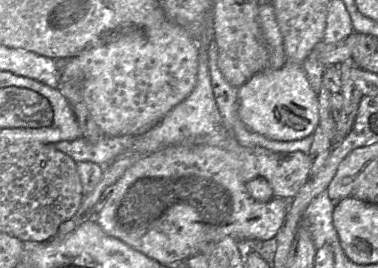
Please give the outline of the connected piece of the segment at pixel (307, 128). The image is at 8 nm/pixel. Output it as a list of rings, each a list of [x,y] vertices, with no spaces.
[[[286,61],[277,70],[264,70],[254,75],[238,89],[238,115],[245,126],[275,141],[295,141],[314,133],[319,125],[318,95],[311,88],[302,65]]]

